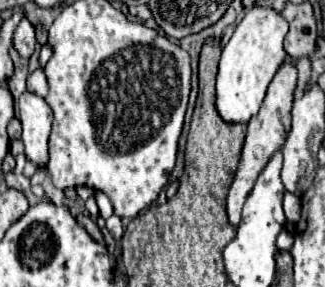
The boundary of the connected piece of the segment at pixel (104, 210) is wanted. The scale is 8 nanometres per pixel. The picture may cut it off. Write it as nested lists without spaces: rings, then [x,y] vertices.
[[[95,192],[95,198],[97,198],[97,206],[99,206],[99,214],[107,220],[109,216],[113,216],[115,214],[115,210],[113,210],[113,204],[111,204],[111,200],[103,194],[103,192]]]

